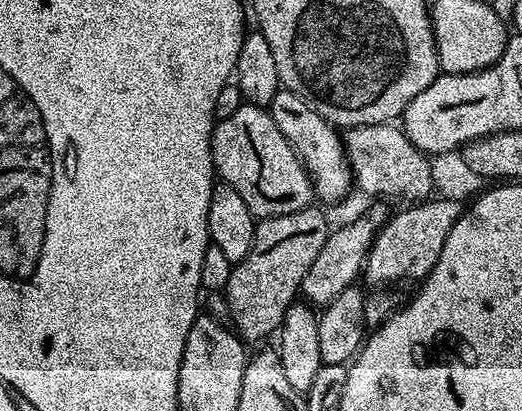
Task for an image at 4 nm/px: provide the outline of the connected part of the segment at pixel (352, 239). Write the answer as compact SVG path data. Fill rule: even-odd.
M379 207L370 208L367 213L354 223L348 223L347 226L340 226L331 232L326 238L324 247L320 247L320 255L312 262L312 267L308 267L308 275L304 275L301 296L305 298L311 306L324 307L340 295L340 291L351 288L354 281L363 272L366 257L370 254L370 248L374 242L374 236L379 229L386 224L388 213Z

